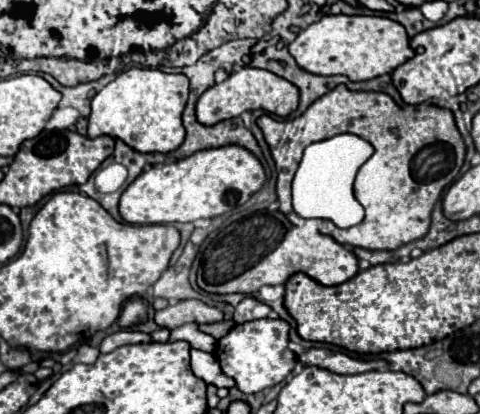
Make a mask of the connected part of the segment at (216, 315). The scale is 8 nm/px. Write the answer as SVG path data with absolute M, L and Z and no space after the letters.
M186 299L178 301L176 305L168 305L162 311L156 311L154 317L156 325L162 329L176 329L186 323L218 323L222 321L222 311L216 307L210 307L198 299Z

